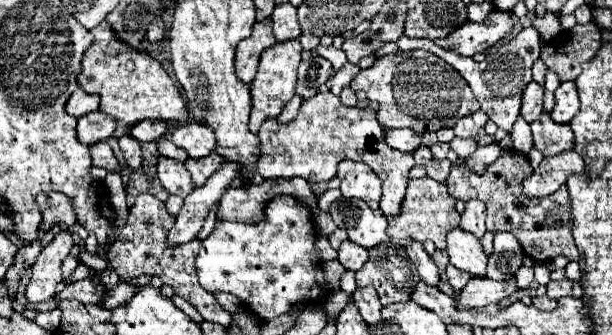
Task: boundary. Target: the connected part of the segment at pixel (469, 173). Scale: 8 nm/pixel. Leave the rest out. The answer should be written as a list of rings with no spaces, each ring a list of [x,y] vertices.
[[[505,149],[501,157],[487,165],[483,173],[475,173],[469,167],[453,165],[447,179],[449,195],[453,199],[469,201],[479,199],[487,207],[487,231],[501,233],[509,231],[519,241],[523,253],[537,263],[549,263],[557,255],[565,255],[569,261],[579,261],[579,251],[571,237],[571,199],[567,187],[563,185],[555,195],[545,199],[529,199],[523,195],[523,179],[533,171],[525,155],[513,149]]]

